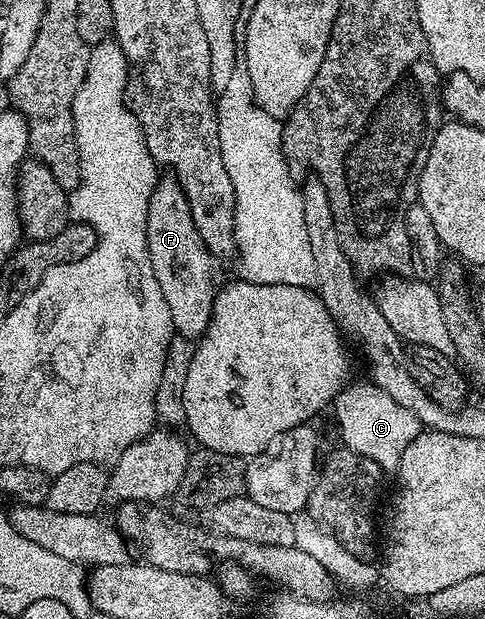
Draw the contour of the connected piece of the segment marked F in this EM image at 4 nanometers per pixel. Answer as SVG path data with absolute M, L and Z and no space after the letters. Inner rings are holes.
M173 177L159 178L148 201L146 240L148 257L152 261L152 273L156 273L160 293L164 293L164 301L168 301L175 332L179 336L197 340L208 329L212 317L216 294L213 267L215 264L212 262L210 250L200 239L196 221L192 221L188 197Z

